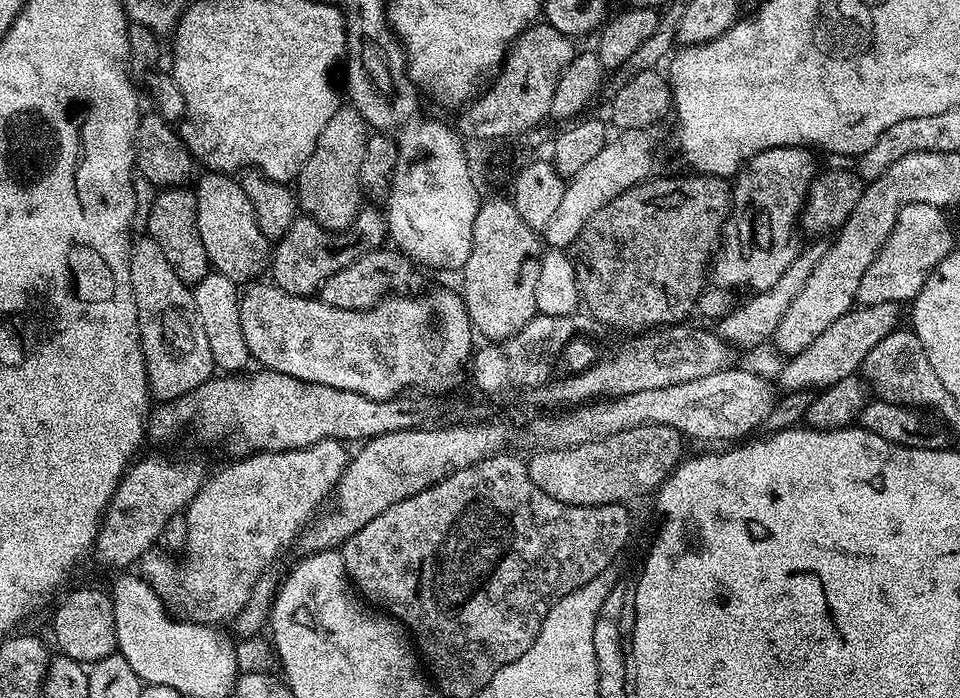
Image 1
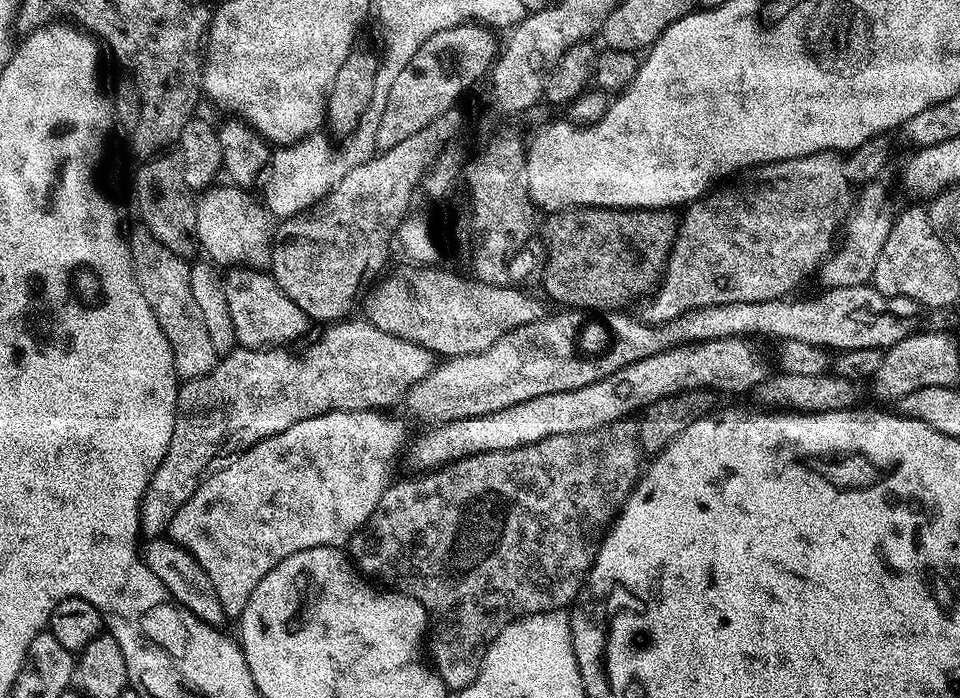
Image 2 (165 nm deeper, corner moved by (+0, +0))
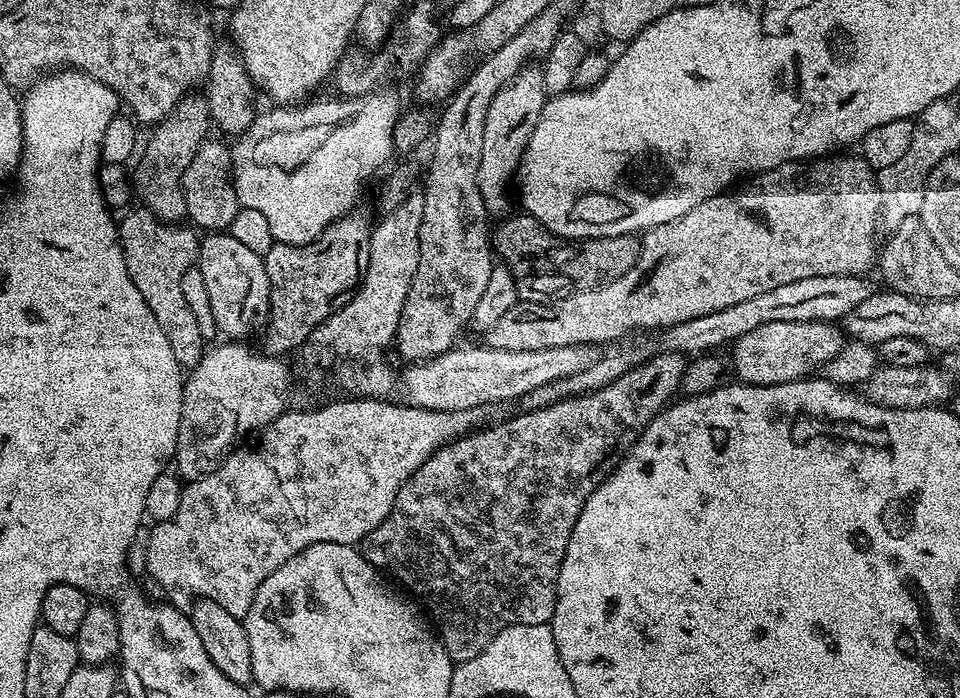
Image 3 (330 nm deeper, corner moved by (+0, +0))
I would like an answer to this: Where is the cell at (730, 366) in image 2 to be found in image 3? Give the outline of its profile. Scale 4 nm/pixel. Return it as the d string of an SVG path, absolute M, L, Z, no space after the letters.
M766 322L766 326L757 326L750 334L742 334L742 338L734 341L734 376L736 372L739 383L754 386L789 384L819 373L821 366L833 360L845 345L846 333L836 322Z

